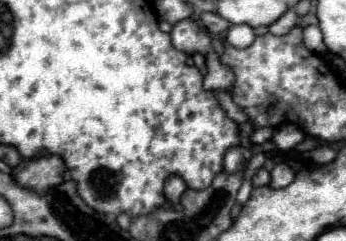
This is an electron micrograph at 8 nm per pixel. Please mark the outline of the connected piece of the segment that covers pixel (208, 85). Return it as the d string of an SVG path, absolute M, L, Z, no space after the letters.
M215 53L207 55L207 75L203 79L203 89L205 91L215 91L223 89L227 91L233 85L233 73L229 67L225 67Z

